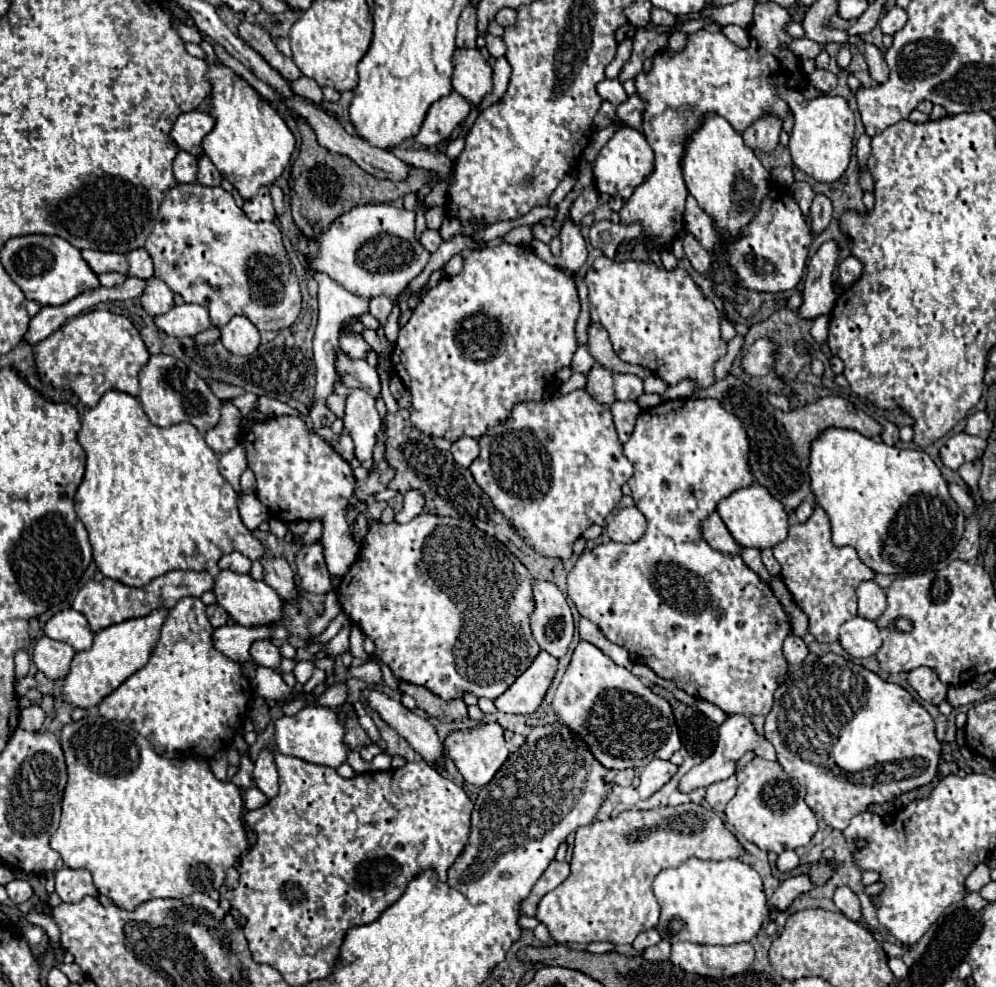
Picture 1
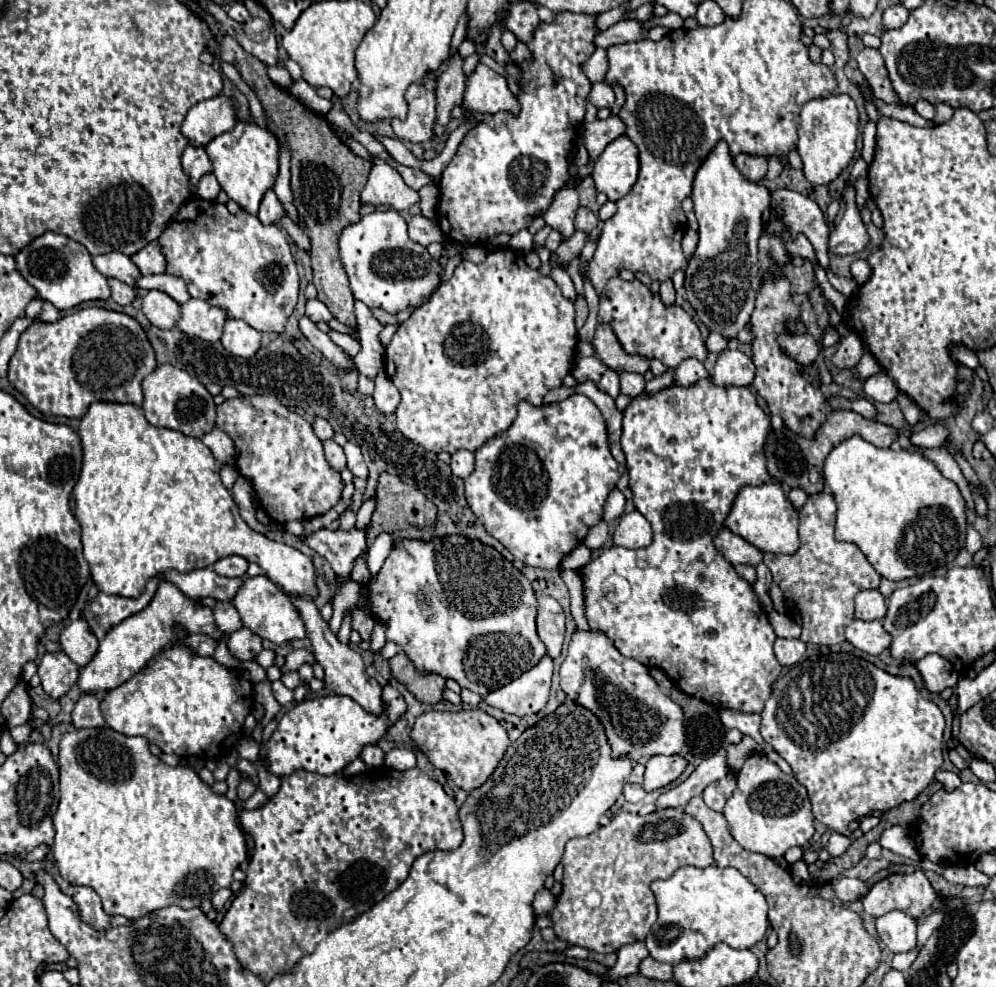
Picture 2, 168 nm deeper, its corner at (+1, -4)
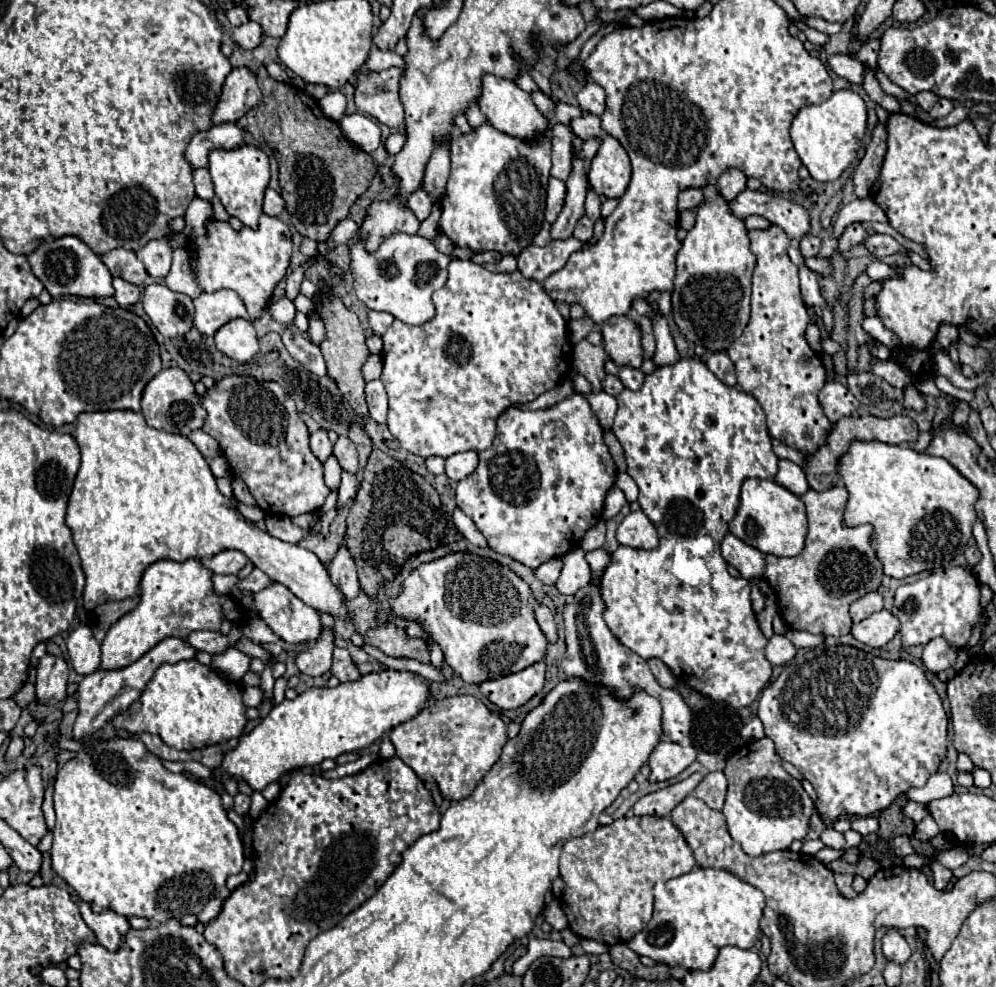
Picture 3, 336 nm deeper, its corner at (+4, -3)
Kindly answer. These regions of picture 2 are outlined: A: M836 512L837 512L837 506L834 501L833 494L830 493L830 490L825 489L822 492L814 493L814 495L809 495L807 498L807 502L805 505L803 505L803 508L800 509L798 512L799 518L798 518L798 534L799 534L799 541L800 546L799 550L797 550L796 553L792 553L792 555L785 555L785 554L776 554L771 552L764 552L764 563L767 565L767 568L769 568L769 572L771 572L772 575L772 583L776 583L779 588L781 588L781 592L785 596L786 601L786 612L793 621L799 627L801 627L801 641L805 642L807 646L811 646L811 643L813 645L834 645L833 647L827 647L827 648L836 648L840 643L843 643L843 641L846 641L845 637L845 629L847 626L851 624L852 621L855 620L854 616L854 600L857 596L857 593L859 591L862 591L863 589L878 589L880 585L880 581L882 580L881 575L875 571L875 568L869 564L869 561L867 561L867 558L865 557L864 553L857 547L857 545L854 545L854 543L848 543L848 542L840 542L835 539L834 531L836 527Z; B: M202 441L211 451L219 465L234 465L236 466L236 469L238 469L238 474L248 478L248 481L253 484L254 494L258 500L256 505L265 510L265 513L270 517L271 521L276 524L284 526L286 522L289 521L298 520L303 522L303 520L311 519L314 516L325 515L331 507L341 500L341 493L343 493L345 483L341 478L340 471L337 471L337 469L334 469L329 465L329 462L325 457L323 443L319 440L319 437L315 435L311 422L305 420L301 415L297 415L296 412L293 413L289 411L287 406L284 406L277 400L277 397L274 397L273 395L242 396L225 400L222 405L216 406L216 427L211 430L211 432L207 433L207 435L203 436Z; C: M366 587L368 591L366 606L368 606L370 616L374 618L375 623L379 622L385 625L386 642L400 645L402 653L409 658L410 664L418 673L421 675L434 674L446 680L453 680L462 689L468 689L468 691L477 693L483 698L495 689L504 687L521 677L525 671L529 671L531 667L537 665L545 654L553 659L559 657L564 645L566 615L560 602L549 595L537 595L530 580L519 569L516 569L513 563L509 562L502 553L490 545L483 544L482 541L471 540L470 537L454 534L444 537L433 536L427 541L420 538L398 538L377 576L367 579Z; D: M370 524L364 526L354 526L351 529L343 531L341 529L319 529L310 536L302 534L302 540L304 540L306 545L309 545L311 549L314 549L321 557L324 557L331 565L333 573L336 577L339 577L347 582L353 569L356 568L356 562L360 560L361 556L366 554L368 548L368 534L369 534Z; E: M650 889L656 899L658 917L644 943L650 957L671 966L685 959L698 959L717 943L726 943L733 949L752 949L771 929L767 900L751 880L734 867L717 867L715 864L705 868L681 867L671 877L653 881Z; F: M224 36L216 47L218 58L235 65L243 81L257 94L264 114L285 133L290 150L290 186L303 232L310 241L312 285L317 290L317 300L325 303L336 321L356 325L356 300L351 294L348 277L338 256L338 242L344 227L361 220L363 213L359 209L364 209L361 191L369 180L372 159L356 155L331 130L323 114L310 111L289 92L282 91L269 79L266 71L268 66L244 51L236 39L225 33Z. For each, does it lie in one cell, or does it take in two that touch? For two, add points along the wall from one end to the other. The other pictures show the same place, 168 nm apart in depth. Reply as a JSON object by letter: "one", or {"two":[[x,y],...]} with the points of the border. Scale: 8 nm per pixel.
{"A":"one","B":{"two":[[216,427],[222,428],[233,441],[235,451],[234,464]]},"C":{"two":[[537,595],[535,597],[537,601],[535,629],[536,635],[544,645],[546,653]]},"D":"one","E":"one","F":"one"}

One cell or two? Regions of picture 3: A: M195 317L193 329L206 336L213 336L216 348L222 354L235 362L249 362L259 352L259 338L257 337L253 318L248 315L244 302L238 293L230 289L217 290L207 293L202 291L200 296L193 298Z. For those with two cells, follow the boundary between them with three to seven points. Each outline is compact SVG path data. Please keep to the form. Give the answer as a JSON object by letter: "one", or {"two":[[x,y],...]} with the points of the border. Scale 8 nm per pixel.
{"A":{"two":[[251,323],[242,317],[230,319],[213,336]]}}

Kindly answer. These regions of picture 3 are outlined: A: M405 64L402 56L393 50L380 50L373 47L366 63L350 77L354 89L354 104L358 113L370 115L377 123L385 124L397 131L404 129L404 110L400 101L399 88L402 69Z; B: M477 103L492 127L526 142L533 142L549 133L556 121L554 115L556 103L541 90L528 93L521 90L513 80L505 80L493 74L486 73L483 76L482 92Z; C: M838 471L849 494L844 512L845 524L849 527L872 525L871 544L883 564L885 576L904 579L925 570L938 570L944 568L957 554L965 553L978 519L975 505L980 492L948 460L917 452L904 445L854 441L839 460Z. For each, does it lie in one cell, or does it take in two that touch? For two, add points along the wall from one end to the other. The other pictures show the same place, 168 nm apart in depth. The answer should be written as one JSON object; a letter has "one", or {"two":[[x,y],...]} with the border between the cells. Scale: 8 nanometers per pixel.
{"A":{"two":[[361,68],[364,72],[377,71],[393,66],[401,69]]},"B":{"two":[[530,93],[531,101],[553,122]]},"C":"one"}

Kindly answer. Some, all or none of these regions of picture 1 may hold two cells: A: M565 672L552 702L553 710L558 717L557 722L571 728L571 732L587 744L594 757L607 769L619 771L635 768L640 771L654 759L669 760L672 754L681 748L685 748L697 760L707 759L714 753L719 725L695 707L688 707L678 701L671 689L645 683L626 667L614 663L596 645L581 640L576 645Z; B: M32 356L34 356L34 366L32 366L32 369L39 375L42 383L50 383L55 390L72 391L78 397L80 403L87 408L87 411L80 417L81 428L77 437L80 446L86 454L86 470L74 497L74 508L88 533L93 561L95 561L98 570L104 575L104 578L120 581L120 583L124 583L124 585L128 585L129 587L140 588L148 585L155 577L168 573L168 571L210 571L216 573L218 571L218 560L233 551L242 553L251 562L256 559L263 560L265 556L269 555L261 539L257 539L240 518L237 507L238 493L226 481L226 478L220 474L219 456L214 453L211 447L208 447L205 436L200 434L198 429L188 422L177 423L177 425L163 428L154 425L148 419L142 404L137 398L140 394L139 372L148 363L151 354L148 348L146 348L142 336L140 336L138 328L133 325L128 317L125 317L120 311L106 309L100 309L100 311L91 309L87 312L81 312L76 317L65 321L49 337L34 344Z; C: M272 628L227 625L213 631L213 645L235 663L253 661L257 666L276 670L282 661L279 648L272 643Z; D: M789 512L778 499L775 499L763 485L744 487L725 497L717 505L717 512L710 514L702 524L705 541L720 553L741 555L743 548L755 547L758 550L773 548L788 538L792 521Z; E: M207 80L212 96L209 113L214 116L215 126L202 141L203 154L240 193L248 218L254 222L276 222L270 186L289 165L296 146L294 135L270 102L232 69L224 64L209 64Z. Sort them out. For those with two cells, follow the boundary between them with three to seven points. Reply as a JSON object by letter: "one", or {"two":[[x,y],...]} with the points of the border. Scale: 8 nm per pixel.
{"A":{"two":[[650,684],[650,687],[670,705],[683,747]]},"B":{"two":[[137,397],[122,390],[110,389],[93,406],[87,409]]},"C":{"two":[[269,638],[258,639],[249,647],[249,657],[251,660]]},"D":{"two":[[717,512],[731,536],[743,547]]},"E":{"two":[[269,186],[264,185],[252,198],[244,200]]}}

